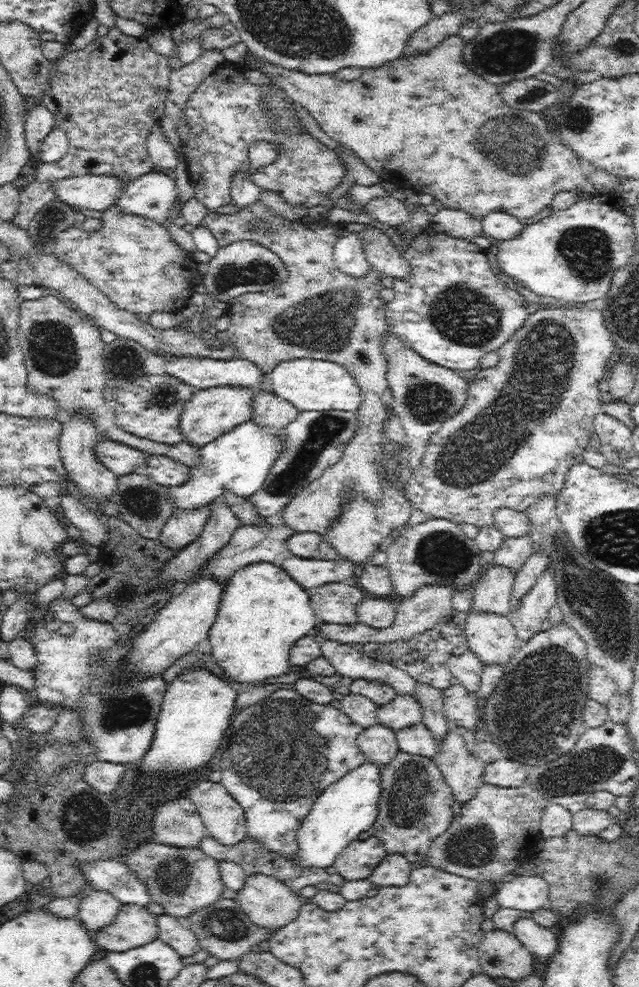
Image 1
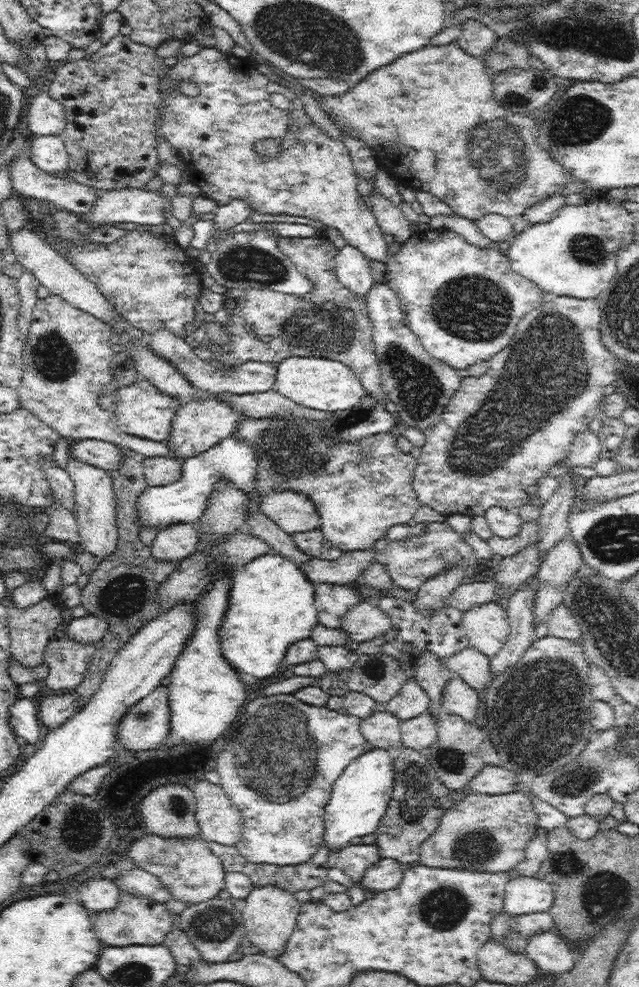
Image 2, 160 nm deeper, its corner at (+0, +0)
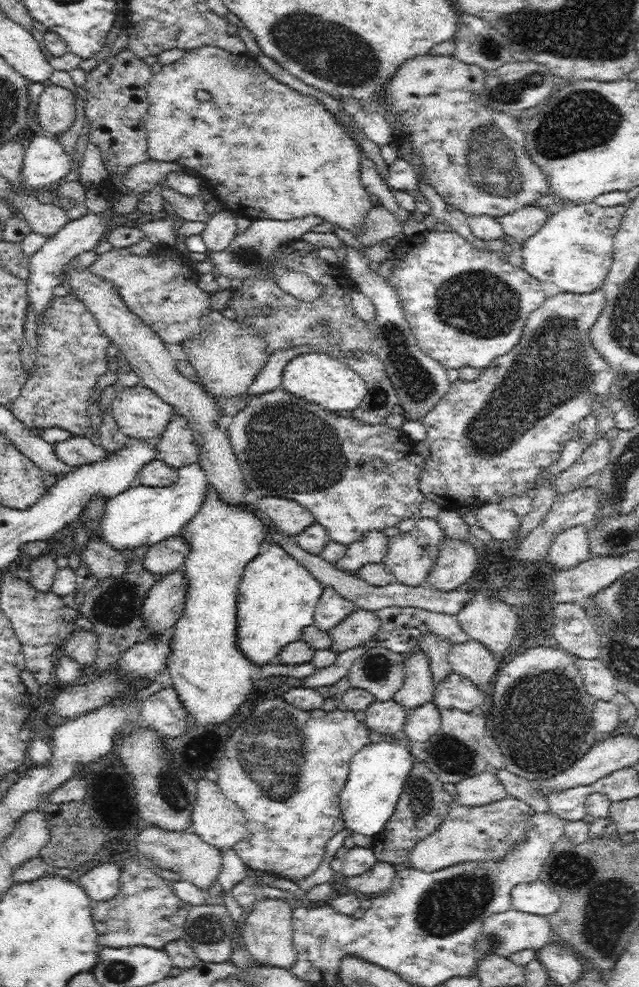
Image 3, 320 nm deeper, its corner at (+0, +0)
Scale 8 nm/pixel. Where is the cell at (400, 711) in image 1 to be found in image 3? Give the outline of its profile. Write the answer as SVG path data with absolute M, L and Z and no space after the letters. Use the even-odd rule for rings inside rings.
M418 648L405 659L405 679L393 700L399 702L408 716L410 710L433 701L434 690L436 684L432 679L428 655Z

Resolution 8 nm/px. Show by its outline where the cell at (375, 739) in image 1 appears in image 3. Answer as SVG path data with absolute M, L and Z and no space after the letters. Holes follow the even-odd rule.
M376 700L365 712L364 724L368 730L391 736L397 736L403 731L407 714L396 700Z

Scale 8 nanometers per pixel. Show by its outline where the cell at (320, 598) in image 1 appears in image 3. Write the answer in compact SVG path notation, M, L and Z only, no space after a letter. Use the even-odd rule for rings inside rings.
M324 587L315 608L313 624L320 630L332 630L356 609L351 600L340 596L332 587Z

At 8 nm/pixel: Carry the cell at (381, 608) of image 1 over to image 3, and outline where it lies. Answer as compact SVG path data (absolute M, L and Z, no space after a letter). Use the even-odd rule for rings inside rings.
M357 608L346 616L340 624L328 631L331 636L331 649L342 652L360 647L368 642L381 627L381 620L375 612Z

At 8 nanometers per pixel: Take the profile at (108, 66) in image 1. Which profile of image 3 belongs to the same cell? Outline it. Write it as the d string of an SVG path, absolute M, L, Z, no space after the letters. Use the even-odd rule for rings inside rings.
M124 48L117 55L108 55L93 71L86 72L85 118L91 121L88 143L99 146L103 164L113 176L121 177L132 165L150 159L145 129L149 107L145 86L153 73L143 59Z

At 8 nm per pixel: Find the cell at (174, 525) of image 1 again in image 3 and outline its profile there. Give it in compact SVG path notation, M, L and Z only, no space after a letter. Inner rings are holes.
M179 534L168 536L149 547L143 558L143 565L146 570L161 576L174 570L183 571L188 553L188 543Z

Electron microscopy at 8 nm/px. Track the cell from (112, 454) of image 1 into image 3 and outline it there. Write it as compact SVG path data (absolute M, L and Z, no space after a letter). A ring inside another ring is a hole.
M71 435L70 438L53 445L56 456L59 456L64 464L72 467L95 463L108 456L107 450L94 438L82 435Z

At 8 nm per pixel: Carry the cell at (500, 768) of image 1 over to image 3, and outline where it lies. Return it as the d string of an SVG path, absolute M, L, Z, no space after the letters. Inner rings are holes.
M492 768L458 782L455 787L453 803L462 806L482 806L508 796L502 783L498 781L496 770Z

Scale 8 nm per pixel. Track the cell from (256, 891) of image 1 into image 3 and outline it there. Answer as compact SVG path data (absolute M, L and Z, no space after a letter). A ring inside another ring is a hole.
M260 896L250 908L251 913L248 915L244 924L240 926L238 939L250 954L250 958L267 964L268 966L278 966L291 970L292 965L298 958L298 953L293 945L293 910L288 899L269 898Z

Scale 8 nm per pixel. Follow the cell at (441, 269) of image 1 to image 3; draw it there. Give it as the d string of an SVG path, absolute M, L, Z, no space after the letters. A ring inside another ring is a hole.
M455 231L424 233L406 236L394 247L393 272L388 280L398 293L405 319L416 335L417 345L428 357L444 369L473 367L484 370L496 358L511 352L522 336L522 328L532 311L545 302L540 282L522 268L499 258L498 252L477 250Z

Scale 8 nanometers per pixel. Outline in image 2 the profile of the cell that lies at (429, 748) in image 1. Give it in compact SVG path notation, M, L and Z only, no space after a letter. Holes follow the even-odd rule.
M424 712L416 718L401 722L399 727L402 747L412 750L432 748L437 740L436 720L430 712Z

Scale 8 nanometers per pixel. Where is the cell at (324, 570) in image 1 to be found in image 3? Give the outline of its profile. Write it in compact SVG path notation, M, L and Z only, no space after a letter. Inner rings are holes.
M369 530L360 540L351 542L345 555L334 565L340 570L358 570L368 563L382 563L388 550L389 537L384 531Z

